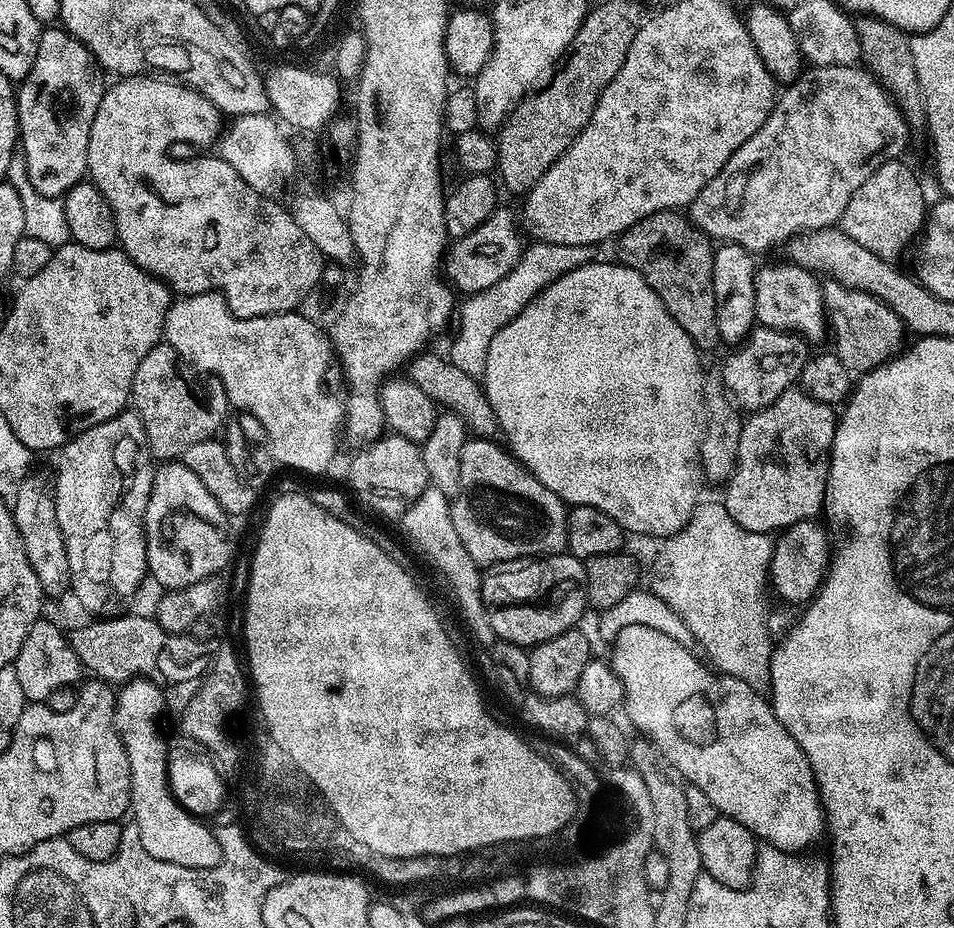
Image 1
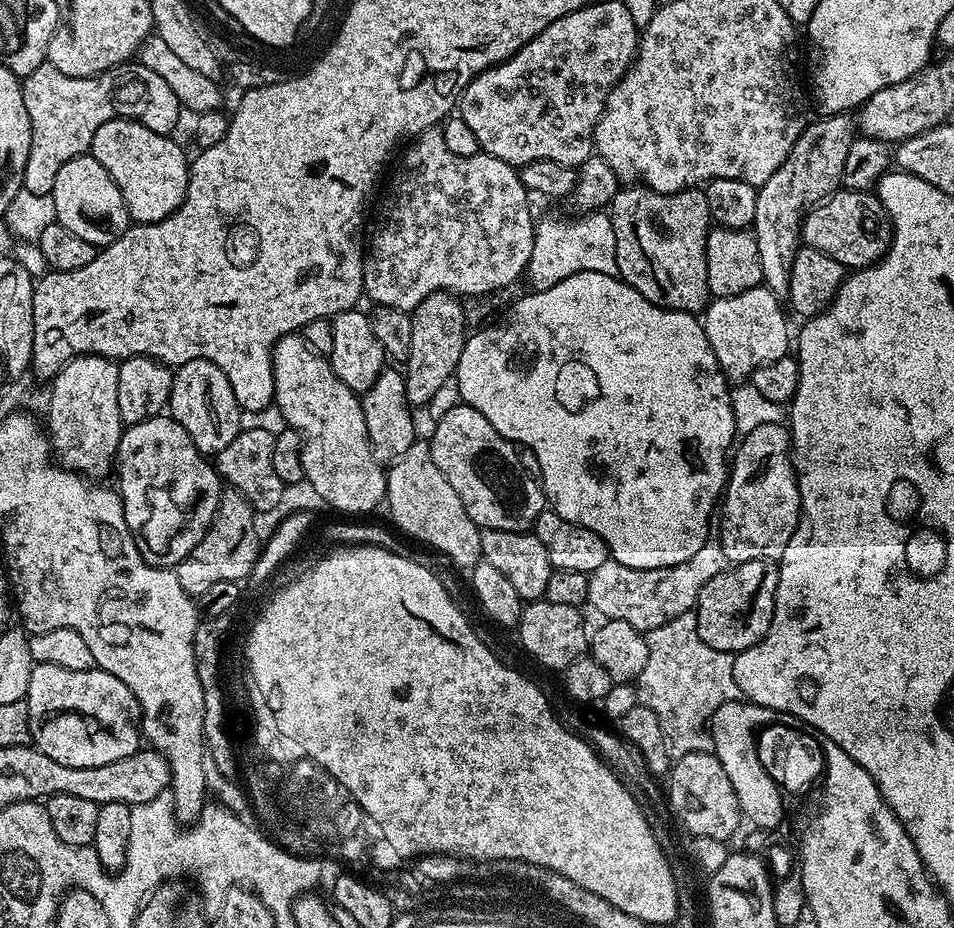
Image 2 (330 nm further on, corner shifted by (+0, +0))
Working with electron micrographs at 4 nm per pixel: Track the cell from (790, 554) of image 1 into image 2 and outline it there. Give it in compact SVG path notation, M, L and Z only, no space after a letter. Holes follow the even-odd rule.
M755 560L729 567L706 582L694 609L702 642L714 646L714 650L733 654L759 642L766 630L770 630L779 573L779 567L773 561Z

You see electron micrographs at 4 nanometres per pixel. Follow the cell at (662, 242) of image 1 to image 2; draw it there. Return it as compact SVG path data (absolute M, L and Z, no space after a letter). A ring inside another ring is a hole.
M624 186L617 192L610 205L610 215L614 226L614 250L616 251L616 261L618 262L618 275L621 280L625 280L642 298L646 298L654 306L659 308L669 308L675 312L691 312L693 314L703 313L710 303L710 293L706 282L706 238L713 223L710 214L710 206L706 206L706 198L699 187L684 188L680 192L655 192L653 188L643 186Z

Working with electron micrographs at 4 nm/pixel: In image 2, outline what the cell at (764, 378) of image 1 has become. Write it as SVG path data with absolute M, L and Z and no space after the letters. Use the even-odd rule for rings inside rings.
M848 114L813 119L802 130L798 142L794 142L790 154L786 154L786 162L782 162L782 166L770 174L770 179L756 190L758 207L754 209L750 231L758 242L763 287L769 288L775 296L787 297L790 290L790 266L794 266L794 254L802 246L800 226L804 215L841 187L846 154L850 154L854 139L852 128L854 132L854 120Z

